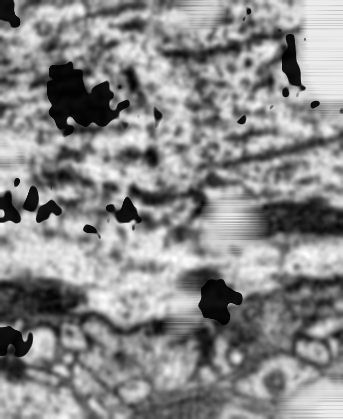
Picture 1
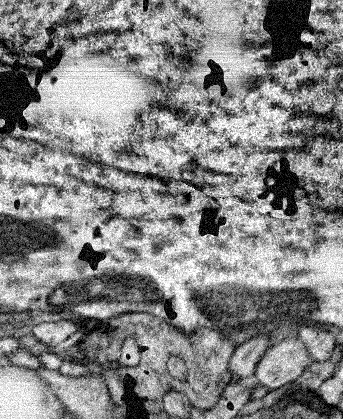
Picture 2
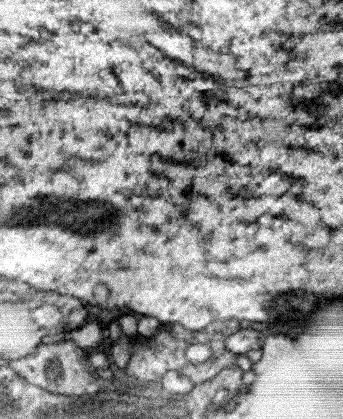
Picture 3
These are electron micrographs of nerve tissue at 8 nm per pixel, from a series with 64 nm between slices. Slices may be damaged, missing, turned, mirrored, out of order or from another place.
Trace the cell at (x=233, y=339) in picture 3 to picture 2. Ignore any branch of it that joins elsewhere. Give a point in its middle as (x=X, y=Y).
(x=244, y=359)

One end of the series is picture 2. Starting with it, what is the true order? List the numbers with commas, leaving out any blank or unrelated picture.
2, 1, 3

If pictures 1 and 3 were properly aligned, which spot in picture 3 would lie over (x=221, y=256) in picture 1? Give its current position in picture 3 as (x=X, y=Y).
(x=105, y=254)

